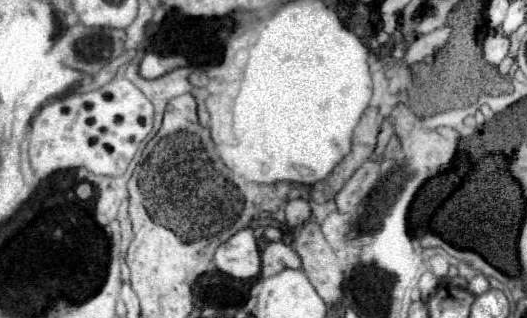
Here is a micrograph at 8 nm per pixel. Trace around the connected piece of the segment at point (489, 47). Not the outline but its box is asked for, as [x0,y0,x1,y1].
[484,37,510,63]

